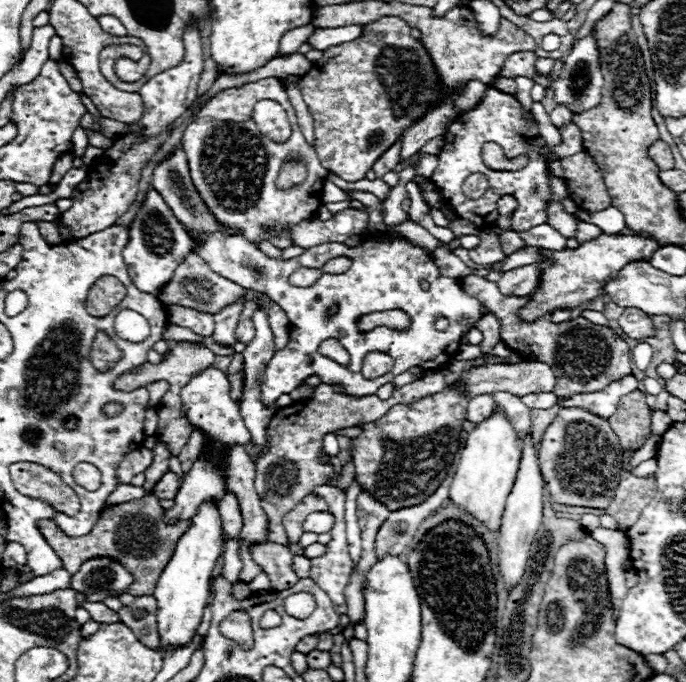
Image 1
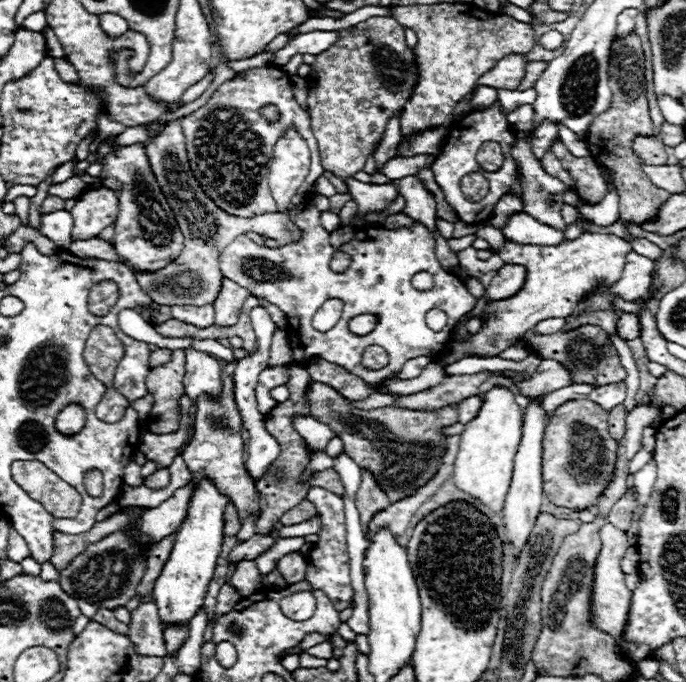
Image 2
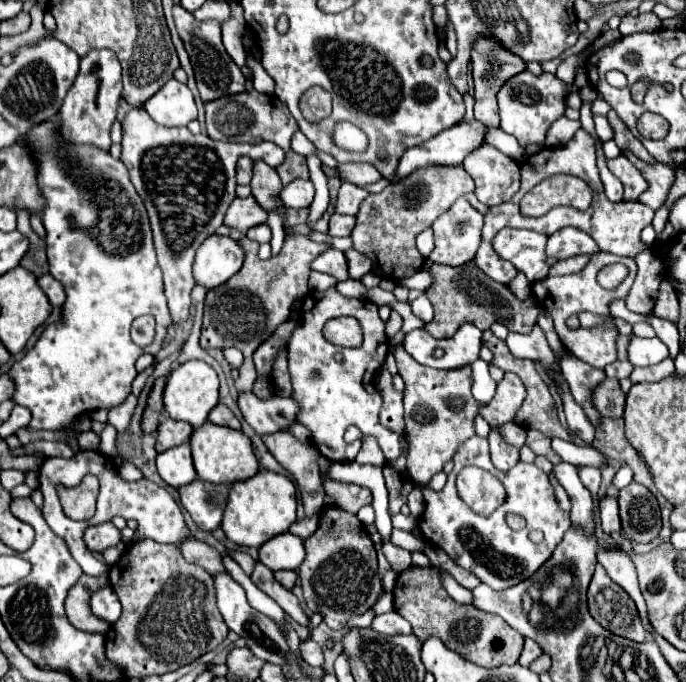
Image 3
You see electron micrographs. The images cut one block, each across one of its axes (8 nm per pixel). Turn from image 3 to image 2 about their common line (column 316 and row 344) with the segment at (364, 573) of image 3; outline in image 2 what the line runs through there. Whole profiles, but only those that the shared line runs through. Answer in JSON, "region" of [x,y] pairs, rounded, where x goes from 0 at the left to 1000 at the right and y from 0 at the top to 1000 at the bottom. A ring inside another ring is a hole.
{"region":[[[848,475],[837,484],[810,487],[810,490],[781,490],[778,484],[770,484],[767,490],[761,490],[761,499],[770,499],[773,513],[778,519],[816,531],[831,545],[834,563],[883,566],[892,560],[907,560],[913,554],[913,543],[904,534],[904,522],[892,510],[886,490],[875,478]]]}

